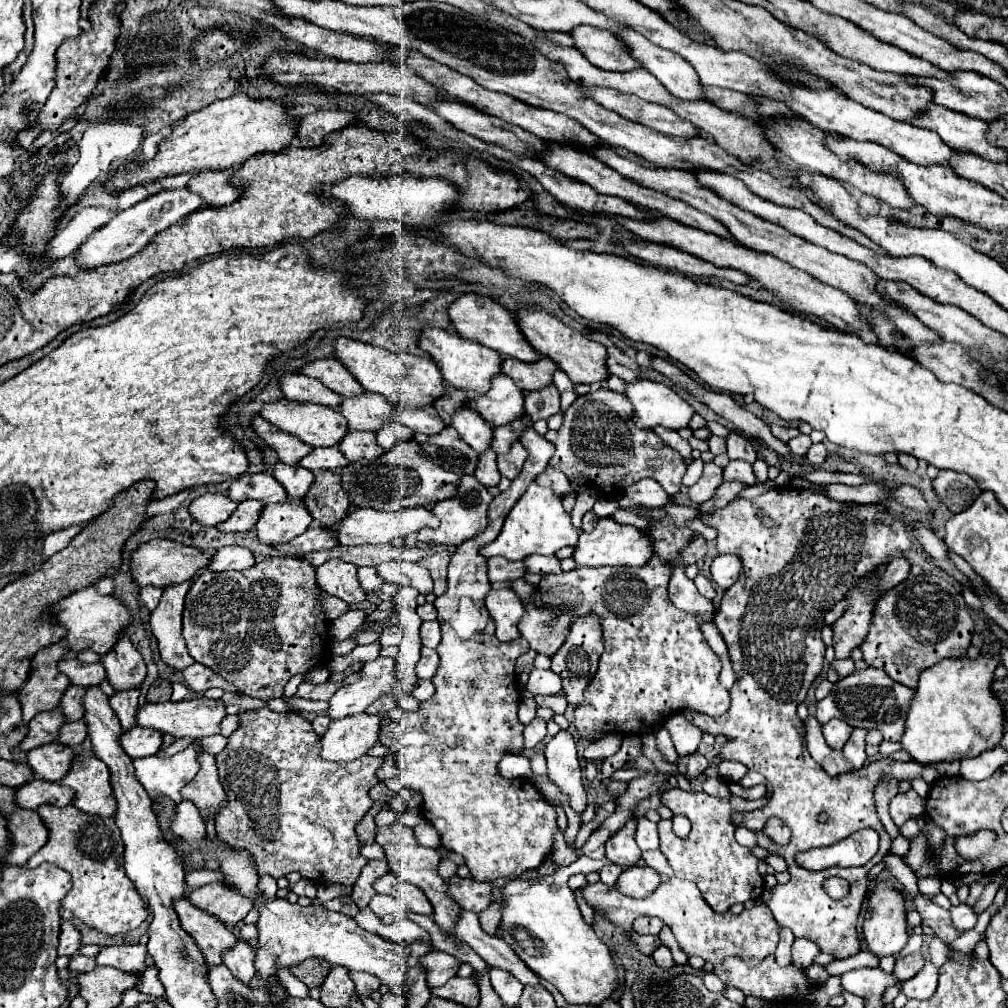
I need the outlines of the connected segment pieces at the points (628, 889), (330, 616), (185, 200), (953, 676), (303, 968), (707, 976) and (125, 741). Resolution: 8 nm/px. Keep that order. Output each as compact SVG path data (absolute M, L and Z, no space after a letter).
M631 866L623 870L623 874L617 880L617 888L631 898L645 898L659 884L661 884L661 874L653 868L641 868L641 866Z
M323 594L323 608L325 608L325 616L327 620L337 620L341 614L345 614L349 610L349 604L345 604L343 600L335 598L335 596L329 596L329 594Z
M185 188L171 190L171 192L159 192L147 200L131 206L129 210L115 214L99 232L95 232L91 238L87 238L81 244L81 250L75 254L75 258L83 270L91 270L91 268L111 264L111 262L123 262L123 260L131 258L133 254L137 254L139 250L143 250L157 232L177 224L181 218L203 208L203 204L205 202L199 194L185 190Z
M981 654L977 658L967 658L967 656L947 658L923 670L923 674L919 676L915 698L911 702L907 730L903 738L899 740L903 744L903 750L907 750L921 764L937 764L943 760L973 758L985 750L993 750L995 746L999 746L1005 734L1005 712L1003 712L1003 706L999 706L999 700L995 698L995 694L991 694L993 672L999 664L1001 664L1001 658L997 654Z
M309 958L307 962L301 962L299 966L291 966L291 972L303 982L307 984L307 988L317 988L323 984L327 972L329 972L331 964L323 958Z
M705 972L705 974L703 974L703 982L705 982L705 986L707 986L711 992L723 994L723 990L725 990L725 984L723 984L715 974L711 974L711 972Z
M133 726L129 732L121 736L121 746L131 758L143 758L143 756L153 756L159 752L163 744L163 734L151 728L141 728Z

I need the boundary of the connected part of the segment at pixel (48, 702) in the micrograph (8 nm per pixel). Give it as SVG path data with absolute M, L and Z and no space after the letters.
M63 644L47 646L35 654L31 676L19 690L25 724L29 724L33 716L47 710L55 710L59 706L63 690L67 690L67 686L71 684L69 678L57 670L59 660L63 660L67 654L67 646Z

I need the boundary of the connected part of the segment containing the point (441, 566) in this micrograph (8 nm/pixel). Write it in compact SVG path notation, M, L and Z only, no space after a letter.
M443 550L443 552L439 552L435 556L429 556L423 562L419 562L433 576L433 582L435 582L433 594L435 596L441 596L441 594L447 592L447 564L449 564L449 558L451 558L451 554L447 550Z

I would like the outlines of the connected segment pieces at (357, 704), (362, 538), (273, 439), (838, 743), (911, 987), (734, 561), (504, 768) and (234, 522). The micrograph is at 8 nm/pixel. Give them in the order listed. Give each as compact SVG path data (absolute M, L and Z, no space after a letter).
M379 656L373 662L367 662L359 680L347 686L341 686L329 700L329 718L343 718L365 712L379 696L389 690L389 678L395 678L395 658Z
M413 506L407 510L399 512L381 512L373 508L357 508L347 514L339 522L339 526L333 528L333 532L339 538L339 544L343 546L361 546L361 544L383 544L383 542L393 542L395 538L407 538L413 532L419 532L421 528L437 528L439 518L431 514L431 508L427 506Z
M257 416L253 420L253 428L257 430L257 434L279 454L279 460L283 464L291 464L295 466L303 456L307 456L311 452L311 448L305 442L299 442L299 438L279 432L275 430L265 418Z
M831 720L827 724L823 724L823 736L827 746L831 746L833 750L843 750L845 742L849 740L853 728L847 726L847 722L839 722L839 720Z
M927 962L921 972L917 972L911 980L903 982L901 986L901 992L913 1000L929 1000L935 994L935 990L937 990L937 968L931 962Z
M733 554L717 556L717 558L713 560L713 564L711 564L711 578L713 578L723 590L727 590L731 584L735 584L741 572L743 572L743 564L741 564L739 558L733 556Z
M507 754L499 764L499 772L505 778L531 778L529 758L523 754Z
M245 500L231 514L231 518L227 522L217 524L217 528L223 530L223 532L247 532L259 520L261 510L263 510L263 502L259 502L259 500Z

